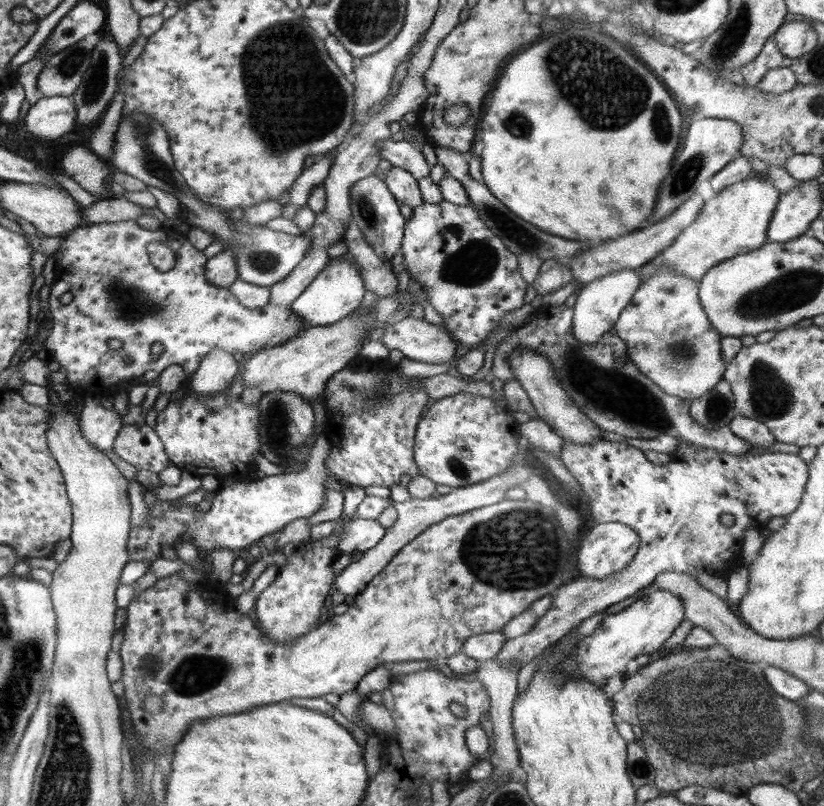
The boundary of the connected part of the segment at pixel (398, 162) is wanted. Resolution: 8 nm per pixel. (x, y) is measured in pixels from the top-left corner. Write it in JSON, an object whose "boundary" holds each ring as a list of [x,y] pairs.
{"boundary":[[[403,140],[379,142],[379,155],[381,159],[388,160],[391,166],[399,166],[407,170],[416,180],[426,178],[430,174],[431,166],[414,144]]]}

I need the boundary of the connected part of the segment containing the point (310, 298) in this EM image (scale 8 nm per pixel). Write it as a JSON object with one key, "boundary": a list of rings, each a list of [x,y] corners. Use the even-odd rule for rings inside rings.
{"boundary":[[[346,250],[341,256],[334,256],[334,259],[330,259],[330,263],[326,265],[319,273],[316,278],[306,287],[298,298],[295,298],[290,304],[291,309],[303,320],[307,322],[305,326],[326,326],[334,324],[342,320],[345,316],[350,315],[356,308],[361,305],[364,295],[367,290],[364,288],[364,281],[360,275],[358,265],[354,262],[347,262],[343,256],[346,255]]]}

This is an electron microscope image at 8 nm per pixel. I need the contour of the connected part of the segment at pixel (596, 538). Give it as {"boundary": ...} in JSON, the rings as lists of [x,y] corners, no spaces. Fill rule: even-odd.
{"boundary":[[[621,522],[600,523],[580,542],[578,546],[578,568],[582,578],[606,578],[615,572],[621,571],[632,562],[636,551],[638,550],[640,539],[638,534]]]}

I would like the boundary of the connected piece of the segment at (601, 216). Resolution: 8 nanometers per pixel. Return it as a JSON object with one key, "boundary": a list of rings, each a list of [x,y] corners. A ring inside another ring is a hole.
{"boundary":[[[594,30],[558,32],[558,34],[512,56],[495,81],[486,100],[478,127],[481,130],[480,138],[483,142],[481,175],[494,198],[502,202],[510,212],[514,212],[522,220],[534,224],[536,228],[540,228],[548,234],[562,236],[568,240],[578,240],[578,242],[604,242],[604,240],[626,236],[626,234],[642,229],[646,225],[650,226],[656,221],[651,216],[654,214],[659,186],[671,170],[674,152],[676,152],[676,148],[680,144],[678,140],[682,136],[680,108],[674,102],[669,90],[656,80],[656,76],[652,76],[646,66],[642,66],[632,54],[628,54],[628,50],[624,50],[610,36],[604,36]]]}

